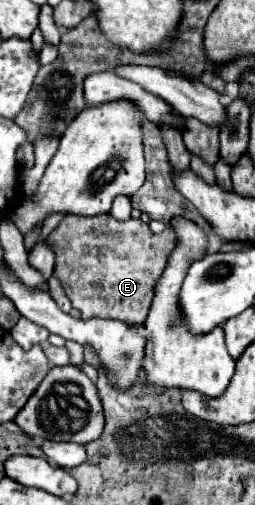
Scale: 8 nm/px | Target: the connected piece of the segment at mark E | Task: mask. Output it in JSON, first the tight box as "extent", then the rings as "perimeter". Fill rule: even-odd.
{"extent":[48,214,176,326],"perimeter":[[[68,214],[52,230],[48,242],[56,252],[54,274],[60,278],[72,306],[80,310],[82,320],[112,318],[128,326],[142,326],[148,316],[154,280],[162,272],[176,238],[170,228],[154,234],[140,218],[118,222],[110,214]]]}

